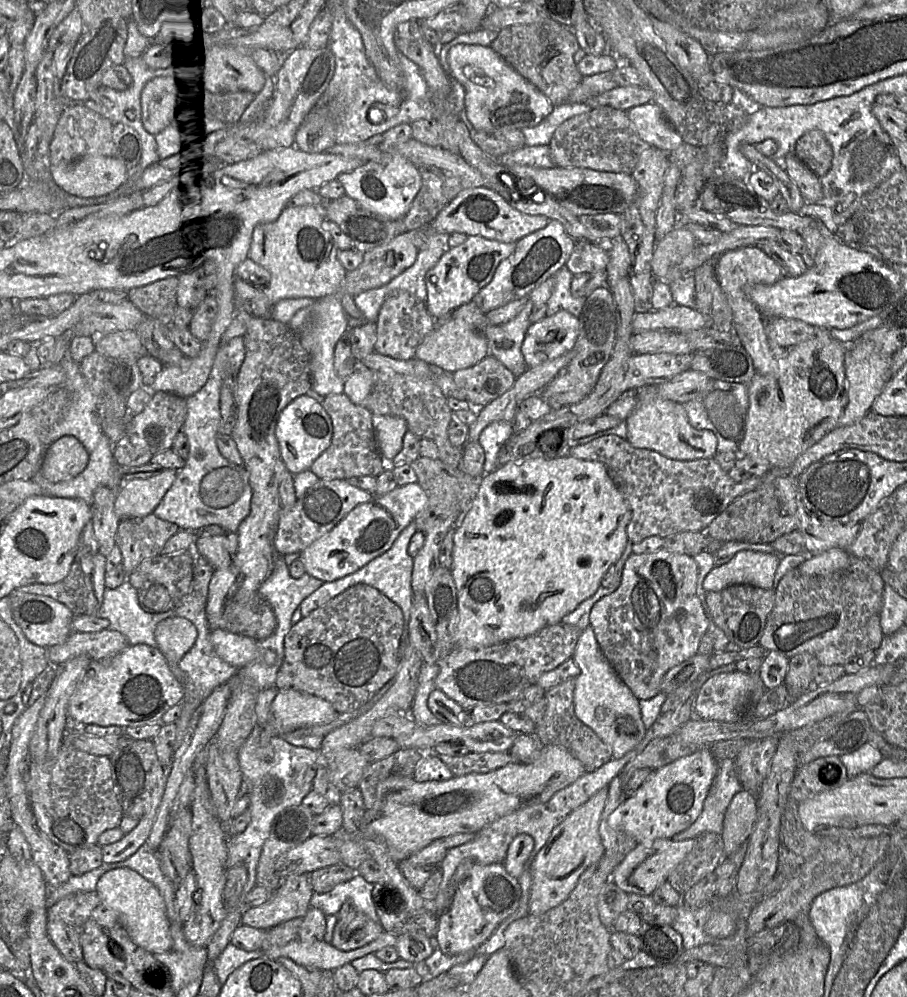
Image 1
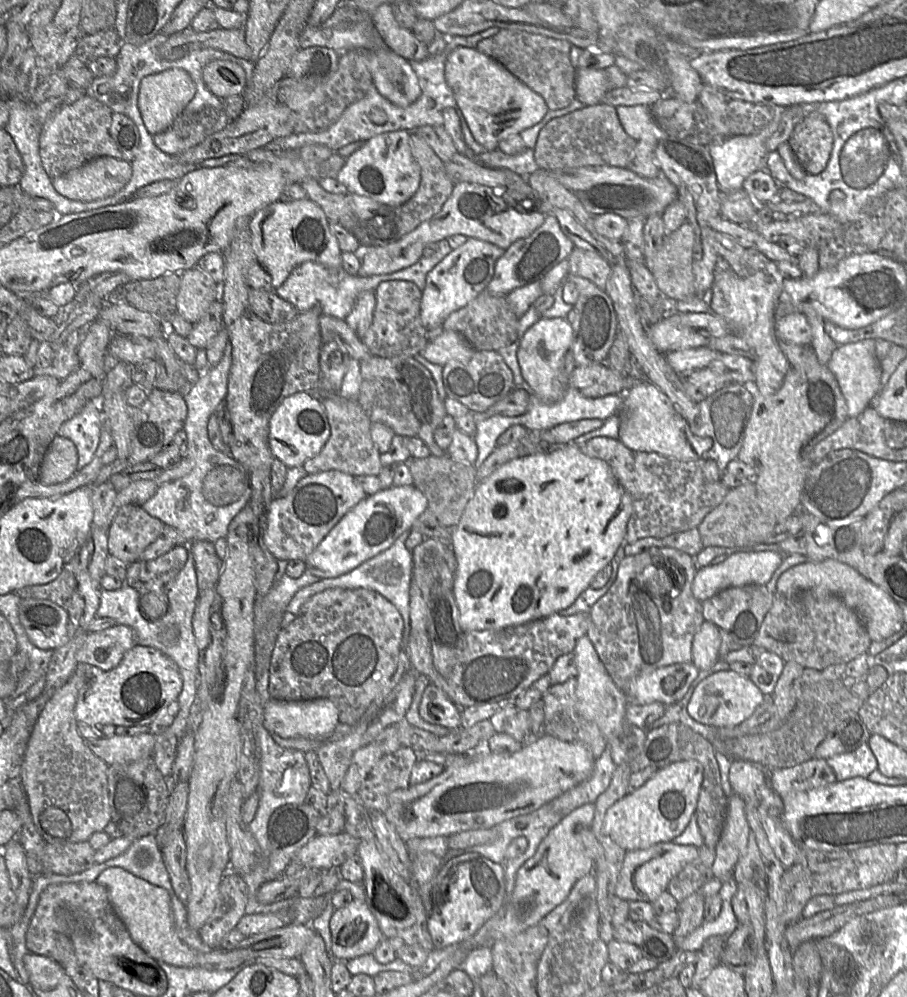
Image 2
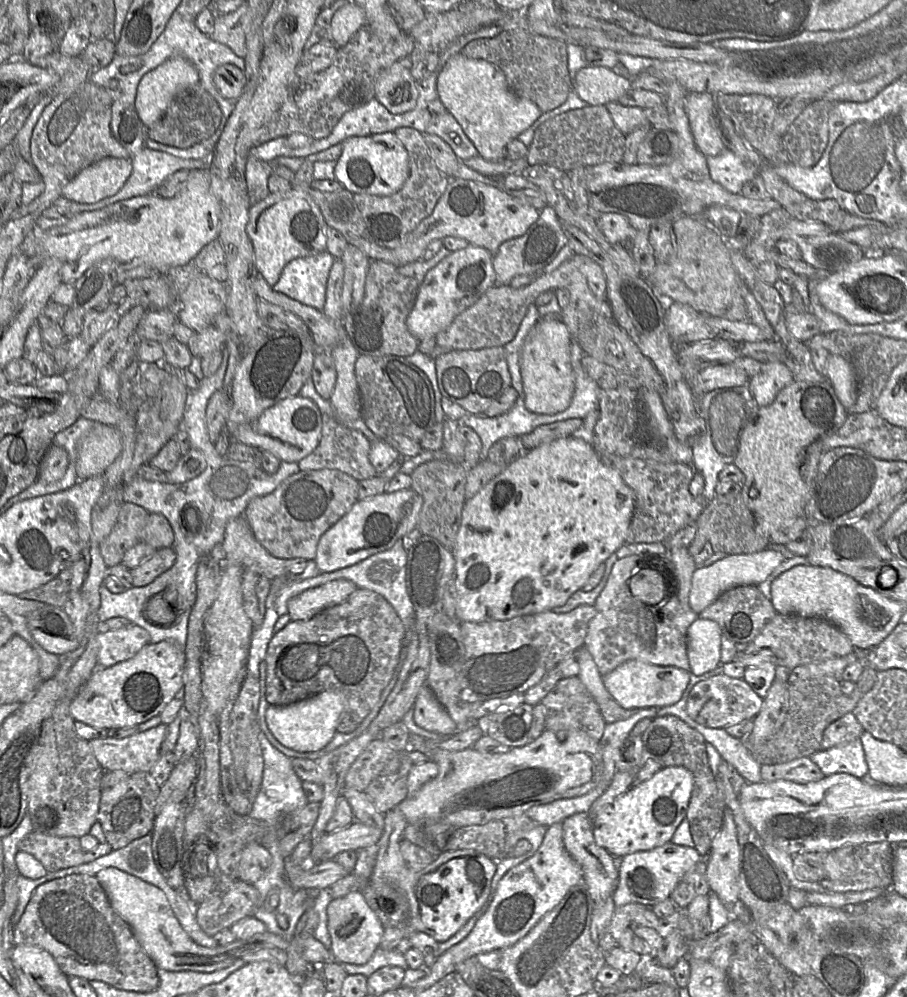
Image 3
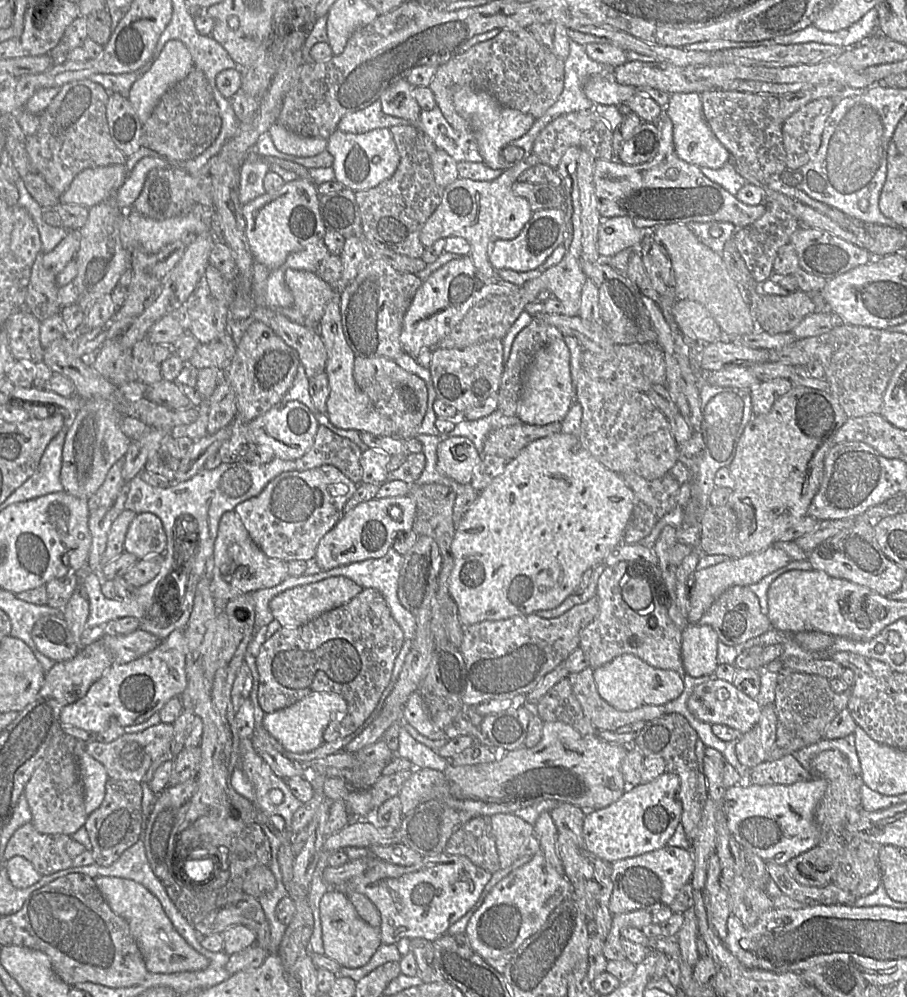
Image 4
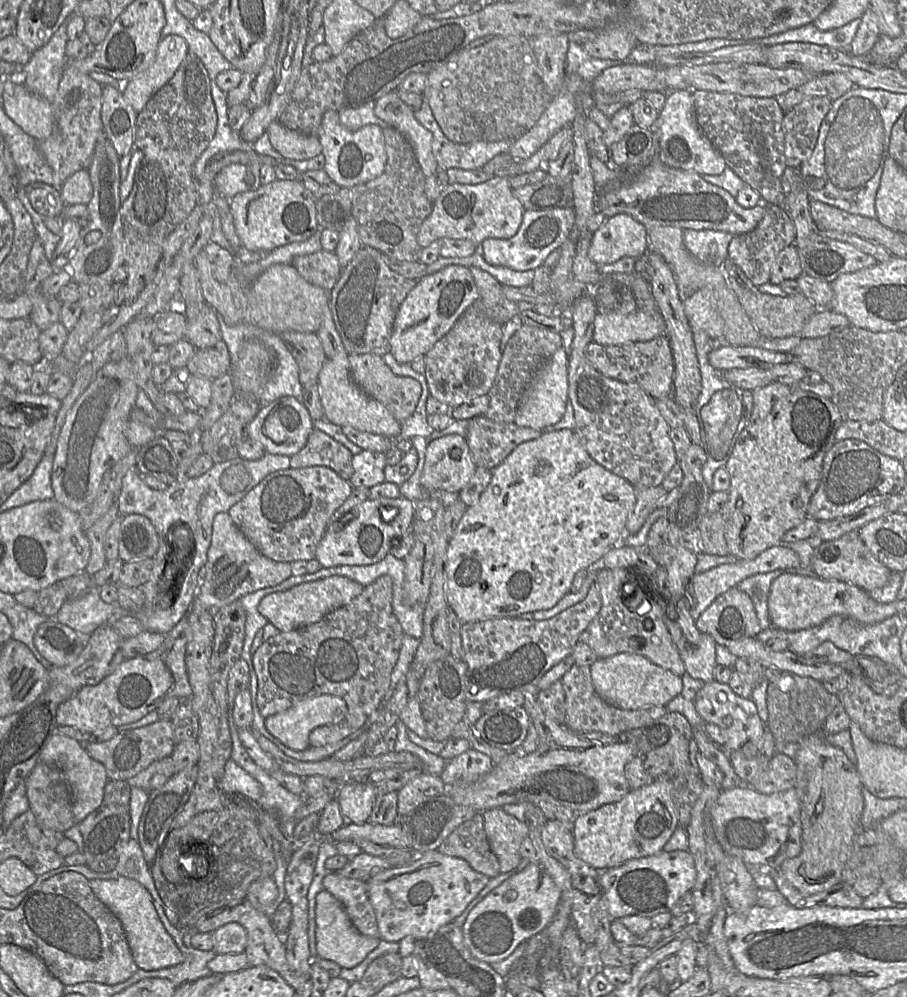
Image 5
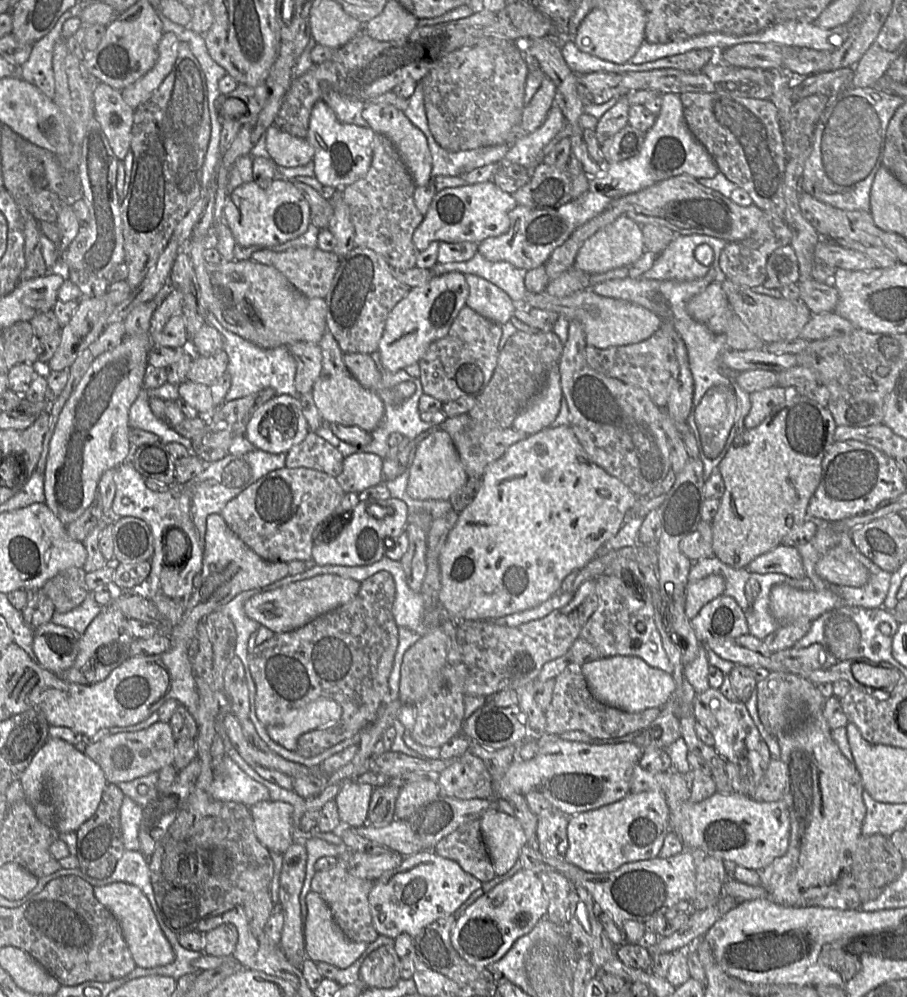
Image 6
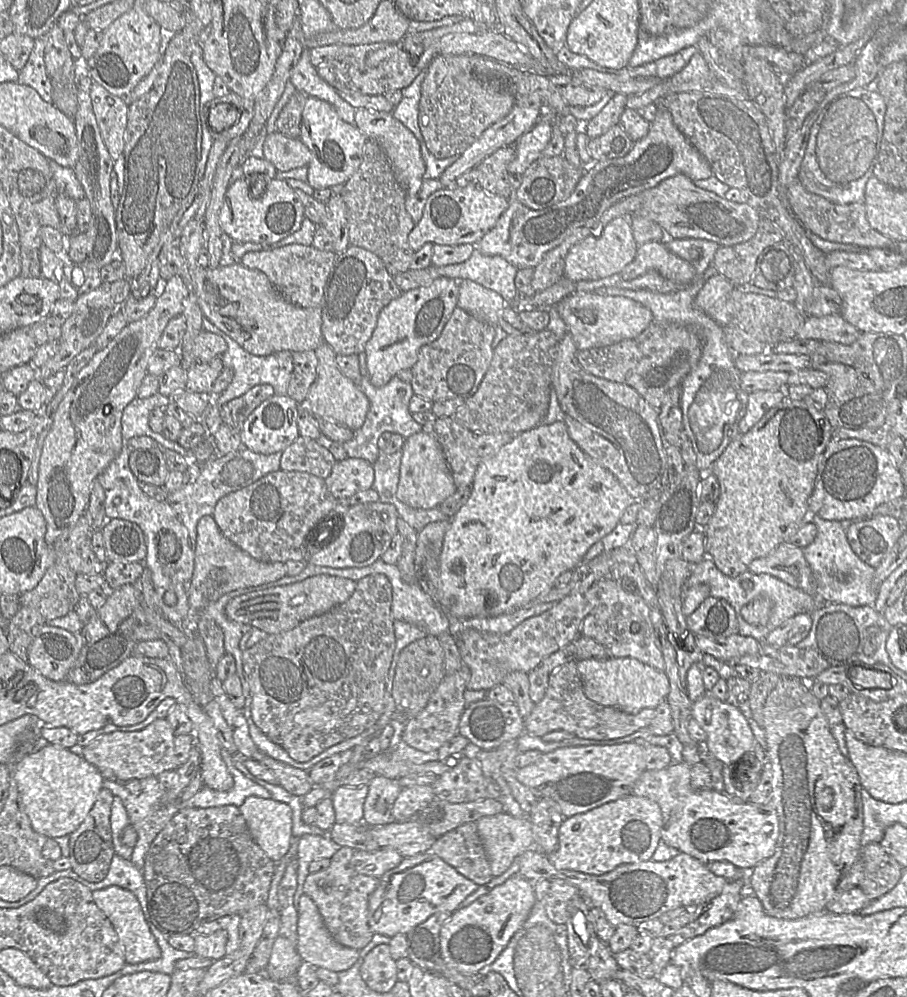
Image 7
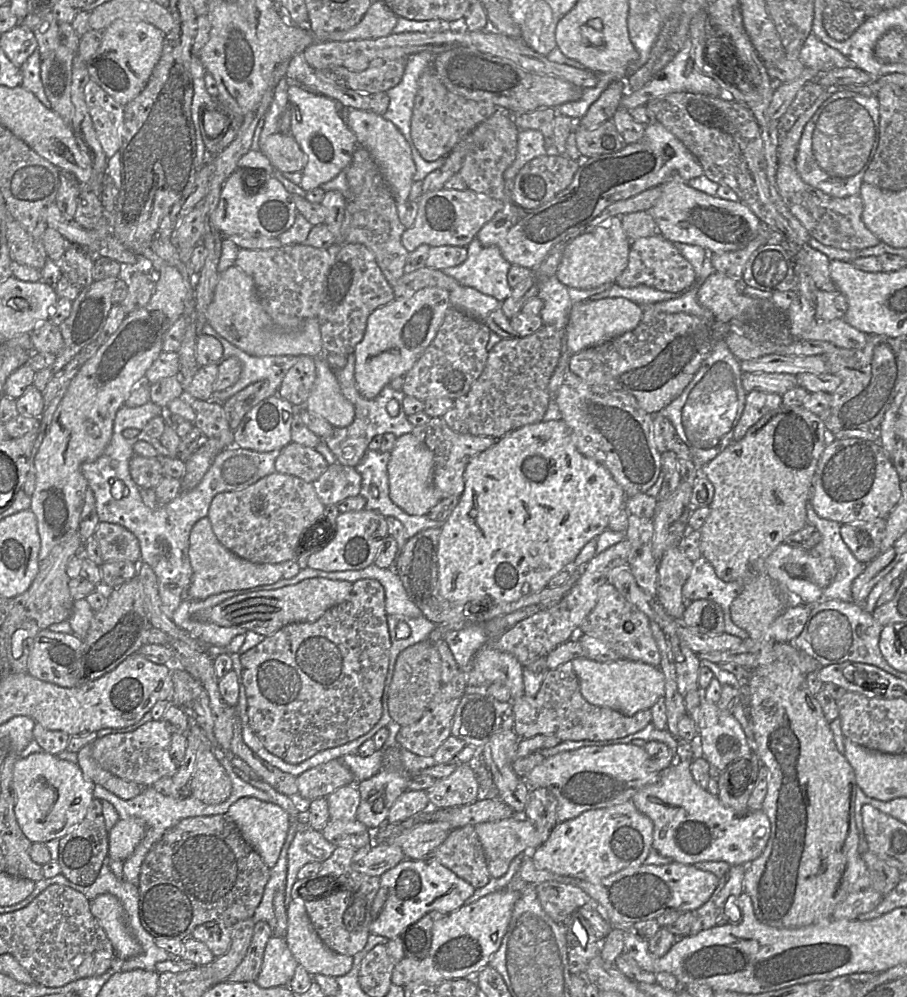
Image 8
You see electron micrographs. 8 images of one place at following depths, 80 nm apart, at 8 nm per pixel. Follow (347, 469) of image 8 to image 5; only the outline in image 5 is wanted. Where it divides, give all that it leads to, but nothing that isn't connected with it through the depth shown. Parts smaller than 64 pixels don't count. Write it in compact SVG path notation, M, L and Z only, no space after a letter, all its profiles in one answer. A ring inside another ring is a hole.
M363 450L352 459L353 475L349 479L353 488L368 487L385 482L385 453Z

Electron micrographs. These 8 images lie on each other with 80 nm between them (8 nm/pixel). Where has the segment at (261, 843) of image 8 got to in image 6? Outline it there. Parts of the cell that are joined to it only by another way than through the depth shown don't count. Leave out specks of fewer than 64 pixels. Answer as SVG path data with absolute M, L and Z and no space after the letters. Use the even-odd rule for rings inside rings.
M261 801L250 807L254 831L269 850L283 855L293 843L291 817L293 808L281 801Z

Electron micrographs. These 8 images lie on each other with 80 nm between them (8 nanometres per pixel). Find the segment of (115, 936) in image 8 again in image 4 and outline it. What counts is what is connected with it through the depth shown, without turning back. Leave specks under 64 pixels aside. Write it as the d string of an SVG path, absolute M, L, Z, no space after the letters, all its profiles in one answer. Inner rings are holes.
M99 876L95 878L95 884L110 908L128 922L149 973L171 974L208 967L209 960L177 932L159 900L143 885L115 876Z

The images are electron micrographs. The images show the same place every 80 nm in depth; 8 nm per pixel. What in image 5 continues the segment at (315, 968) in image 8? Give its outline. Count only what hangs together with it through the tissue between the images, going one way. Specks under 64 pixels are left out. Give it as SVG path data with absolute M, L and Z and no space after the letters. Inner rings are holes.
M326 890L316 896L315 920L317 958L333 961L341 968L357 966L380 942L378 938L361 934L352 924L342 903Z

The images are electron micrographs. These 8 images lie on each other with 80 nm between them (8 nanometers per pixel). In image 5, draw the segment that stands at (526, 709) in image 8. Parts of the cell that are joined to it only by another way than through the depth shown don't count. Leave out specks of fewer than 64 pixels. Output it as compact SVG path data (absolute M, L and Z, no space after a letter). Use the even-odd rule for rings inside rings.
M572 665L560 681L565 692L564 725L575 733L597 731L618 736L635 728L644 728L668 712L665 706L646 706L636 710L625 710L609 705L596 693L589 666Z

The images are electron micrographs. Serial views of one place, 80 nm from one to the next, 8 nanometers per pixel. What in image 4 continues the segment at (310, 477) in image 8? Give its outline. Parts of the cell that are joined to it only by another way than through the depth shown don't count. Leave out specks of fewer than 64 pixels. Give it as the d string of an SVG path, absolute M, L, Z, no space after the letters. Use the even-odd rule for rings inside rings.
M319 425L311 448L299 459L295 460L297 471L306 471L322 465L331 465L339 469L356 484L362 483L360 447L342 437L329 428Z

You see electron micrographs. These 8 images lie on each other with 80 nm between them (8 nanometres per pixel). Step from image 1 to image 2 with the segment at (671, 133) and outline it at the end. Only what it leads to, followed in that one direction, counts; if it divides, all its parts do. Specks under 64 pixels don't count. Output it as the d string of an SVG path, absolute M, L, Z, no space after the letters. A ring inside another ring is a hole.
M617 106L616 112L625 132L636 141L657 144L669 137L655 122L649 106Z

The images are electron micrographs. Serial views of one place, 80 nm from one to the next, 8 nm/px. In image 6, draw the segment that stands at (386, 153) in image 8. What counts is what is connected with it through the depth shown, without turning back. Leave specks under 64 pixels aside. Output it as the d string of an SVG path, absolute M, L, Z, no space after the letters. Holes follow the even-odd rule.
M367 104L362 112L368 127L377 134L386 136L399 152L405 166L409 170L417 186L426 185L432 178L432 156L425 134L405 115L404 111L391 104Z

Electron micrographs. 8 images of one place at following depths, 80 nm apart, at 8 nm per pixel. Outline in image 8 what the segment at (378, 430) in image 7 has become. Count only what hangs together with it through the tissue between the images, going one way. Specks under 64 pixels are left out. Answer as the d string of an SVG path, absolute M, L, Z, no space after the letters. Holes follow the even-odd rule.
M351 353L347 355L347 364L345 367L339 371L334 371L342 394L354 405L354 420L347 427L334 428L332 436L327 439L322 439L335 456L337 463L352 467L355 467L361 461L365 453L369 450L369 444L375 436L392 433L398 438L411 433L415 427L408 421L407 415L404 412L402 402L406 394L402 390L396 391L388 384L375 398L370 400L365 399L357 390L354 370L355 355ZM391 400L396 400L399 405L398 414L396 416L391 416L387 412L387 405Z

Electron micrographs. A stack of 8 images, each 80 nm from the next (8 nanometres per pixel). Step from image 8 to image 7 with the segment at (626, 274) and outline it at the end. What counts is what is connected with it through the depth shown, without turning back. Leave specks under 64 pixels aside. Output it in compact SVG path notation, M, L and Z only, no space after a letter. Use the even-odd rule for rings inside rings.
M664 241L638 246L633 261L619 274L622 280L629 281L652 270L674 283L688 282L695 274L693 265L671 252Z

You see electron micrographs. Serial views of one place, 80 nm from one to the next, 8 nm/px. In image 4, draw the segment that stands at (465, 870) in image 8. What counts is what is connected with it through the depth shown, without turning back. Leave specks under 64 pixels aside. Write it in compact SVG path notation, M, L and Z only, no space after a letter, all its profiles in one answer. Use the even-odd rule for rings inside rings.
M472 816L454 831L443 852L466 856L476 866L492 874L499 870L499 858L489 817Z

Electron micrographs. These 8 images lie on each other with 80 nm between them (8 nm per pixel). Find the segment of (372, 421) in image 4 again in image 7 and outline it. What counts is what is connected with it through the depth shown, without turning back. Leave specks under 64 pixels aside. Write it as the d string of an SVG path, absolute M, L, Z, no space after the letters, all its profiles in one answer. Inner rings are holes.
M323 341L315 353L318 360L317 375L306 398L310 410L316 417L322 417L353 431L360 429L369 410L367 396L342 374L336 363L337 354L329 344Z

